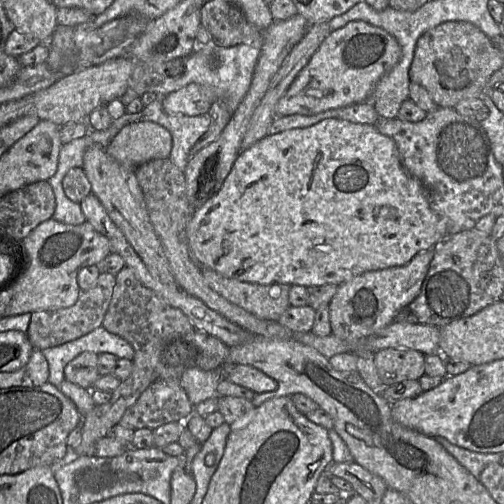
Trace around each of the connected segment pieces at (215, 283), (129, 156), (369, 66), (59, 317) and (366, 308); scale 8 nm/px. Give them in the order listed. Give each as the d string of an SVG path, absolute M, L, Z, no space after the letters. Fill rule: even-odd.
M202 268L202 274L214 291L261 319L278 321L290 306L289 290L292 285L243 282L222 276L209 268Z
M152 121L125 125L106 148L108 155L133 170L148 161L169 158L171 150L170 132Z
M352 21L326 37L278 101L276 116L313 116L331 109L371 102L369 98L375 86L400 57L401 48L392 35L366 22Z
M101 273L92 288L87 291L80 291L78 300L74 305L55 311L37 311L31 313L26 335L34 350L42 351L47 348L60 346L102 326L115 285L116 276L109 273Z
M433 249L419 252L404 266L366 272L339 285L328 306L331 334L342 340L358 340L390 325L419 295L433 256Z

